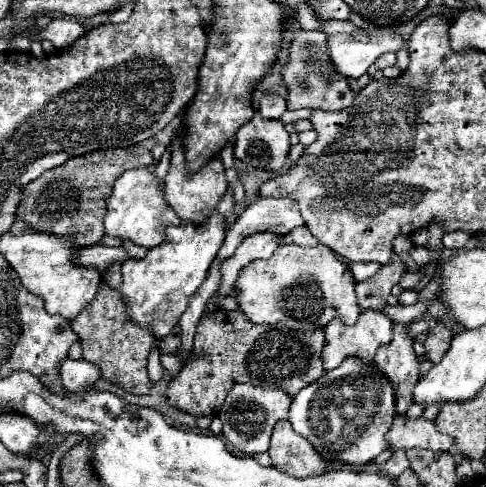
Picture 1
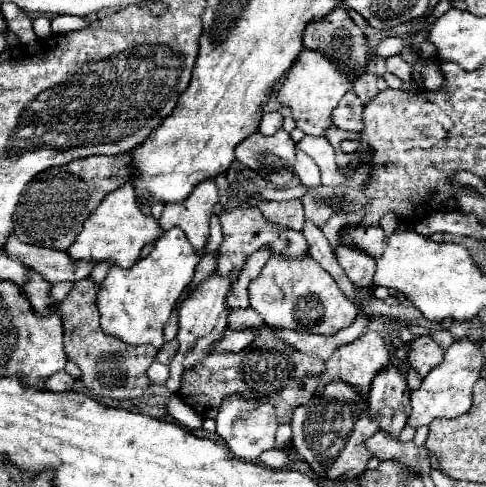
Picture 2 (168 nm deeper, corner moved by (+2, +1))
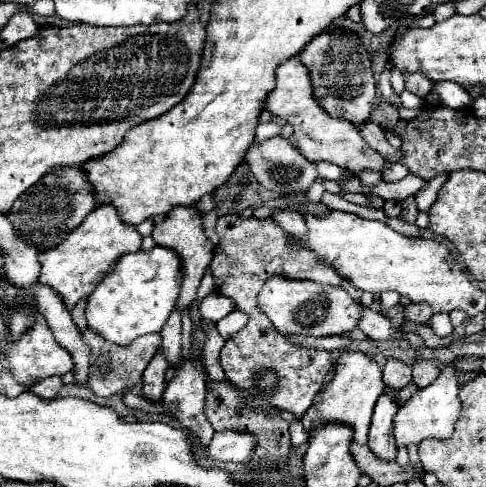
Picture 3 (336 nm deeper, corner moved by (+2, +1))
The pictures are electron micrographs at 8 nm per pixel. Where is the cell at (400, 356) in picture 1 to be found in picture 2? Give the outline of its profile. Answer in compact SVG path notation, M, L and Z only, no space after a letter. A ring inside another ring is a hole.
M387 366L375 376L369 392L369 408L379 430L387 432L391 438L399 438L411 406L405 376L395 366Z

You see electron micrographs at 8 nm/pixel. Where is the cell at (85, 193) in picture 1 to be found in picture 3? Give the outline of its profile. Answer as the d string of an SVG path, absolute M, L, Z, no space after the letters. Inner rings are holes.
M63 166L51 170L35 186L25 190L13 204L9 220L15 228L17 238L29 242L29 246L37 248L39 252L45 252L61 244L97 206L99 200L85 170L81 166Z

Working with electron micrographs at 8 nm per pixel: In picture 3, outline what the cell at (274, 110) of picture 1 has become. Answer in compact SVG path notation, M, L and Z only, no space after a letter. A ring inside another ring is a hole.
M265 122L265 124L259 124L257 126L257 134L255 134L255 140L267 140L271 136L277 136L281 134L281 124L279 122Z

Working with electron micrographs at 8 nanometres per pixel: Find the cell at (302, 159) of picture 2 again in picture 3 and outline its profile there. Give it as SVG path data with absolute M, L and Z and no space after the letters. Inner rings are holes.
M317 162L315 166L317 166L319 176L325 178L325 180L337 180L337 178L341 178L341 174L343 174L339 166L333 166L333 164L327 164L327 162Z

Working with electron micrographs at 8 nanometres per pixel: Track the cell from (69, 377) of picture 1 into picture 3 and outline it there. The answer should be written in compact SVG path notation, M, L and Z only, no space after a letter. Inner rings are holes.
M51 376L51 378L45 378L45 380L37 382L35 386L31 386L31 392L49 400L49 398L55 398L59 394L61 386L63 386L61 376Z

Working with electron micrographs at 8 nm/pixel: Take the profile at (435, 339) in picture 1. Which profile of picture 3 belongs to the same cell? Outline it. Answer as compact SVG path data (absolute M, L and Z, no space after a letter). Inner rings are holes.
M415 360L415 364L413 364L413 384L417 384L419 388L425 388L437 378L437 372L439 372L439 366L433 364L431 360Z

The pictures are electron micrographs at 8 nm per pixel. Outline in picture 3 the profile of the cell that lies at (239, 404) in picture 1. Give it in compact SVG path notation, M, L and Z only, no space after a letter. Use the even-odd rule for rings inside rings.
M221 430L209 444L209 456L223 462L249 462L257 448L257 438L247 432Z

